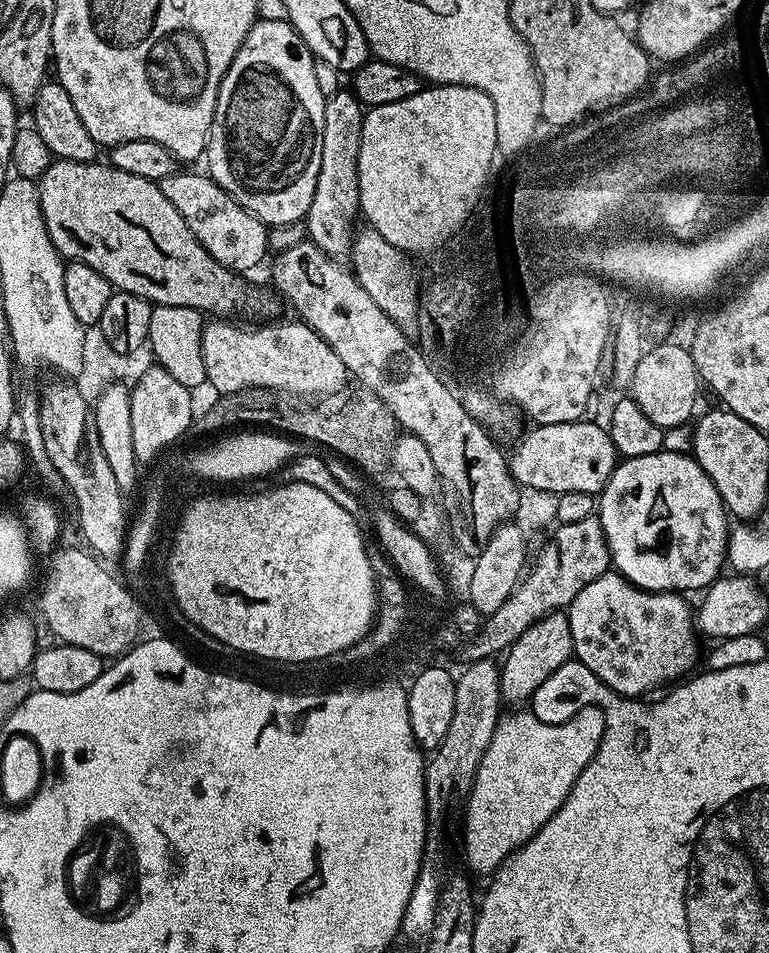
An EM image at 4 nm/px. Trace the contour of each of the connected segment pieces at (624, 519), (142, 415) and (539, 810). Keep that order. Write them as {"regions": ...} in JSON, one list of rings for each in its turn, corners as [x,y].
{"regions":[[[[661,450],[654,454],[621,459],[612,472],[612,476],[606,482],[603,492],[599,493],[598,515],[602,522],[602,530],[606,534],[608,553],[612,555],[611,567],[642,590],[647,592],[679,592],[681,594],[696,591],[696,593],[699,593],[707,588],[709,584],[713,584],[725,567],[728,555],[728,534],[730,531],[728,520],[730,521],[730,516],[725,509],[723,498],[720,497],[718,490],[714,486],[714,482],[710,482],[706,470],[702,470],[702,466],[698,466],[698,462],[691,455],[683,452],[665,452]]],[[[153,366],[130,388],[130,430],[134,434],[134,454],[141,465],[148,466],[167,444],[172,444],[184,431],[193,427],[193,393],[166,370]]],[[[586,705],[561,725],[540,722],[529,710],[509,712],[512,713],[501,715],[496,723],[494,738],[490,738],[490,746],[486,746],[486,754],[482,754],[482,762],[463,809],[464,860],[470,871],[485,878],[491,877],[511,852],[520,849],[564,805],[578,774],[582,774],[594,758],[606,723],[606,712],[594,705]]]]}

